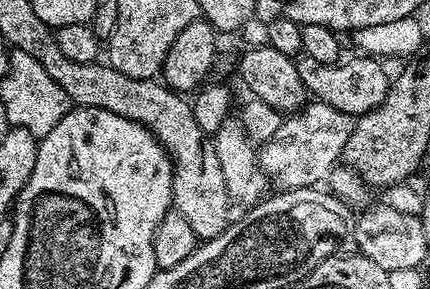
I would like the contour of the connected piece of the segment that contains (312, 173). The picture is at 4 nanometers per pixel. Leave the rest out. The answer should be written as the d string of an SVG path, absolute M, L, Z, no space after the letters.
M307 103L297 114L287 115L280 130L261 145L258 165L267 181L278 190L321 185L343 159L342 151L353 132L354 123L346 112L333 109L329 104Z

